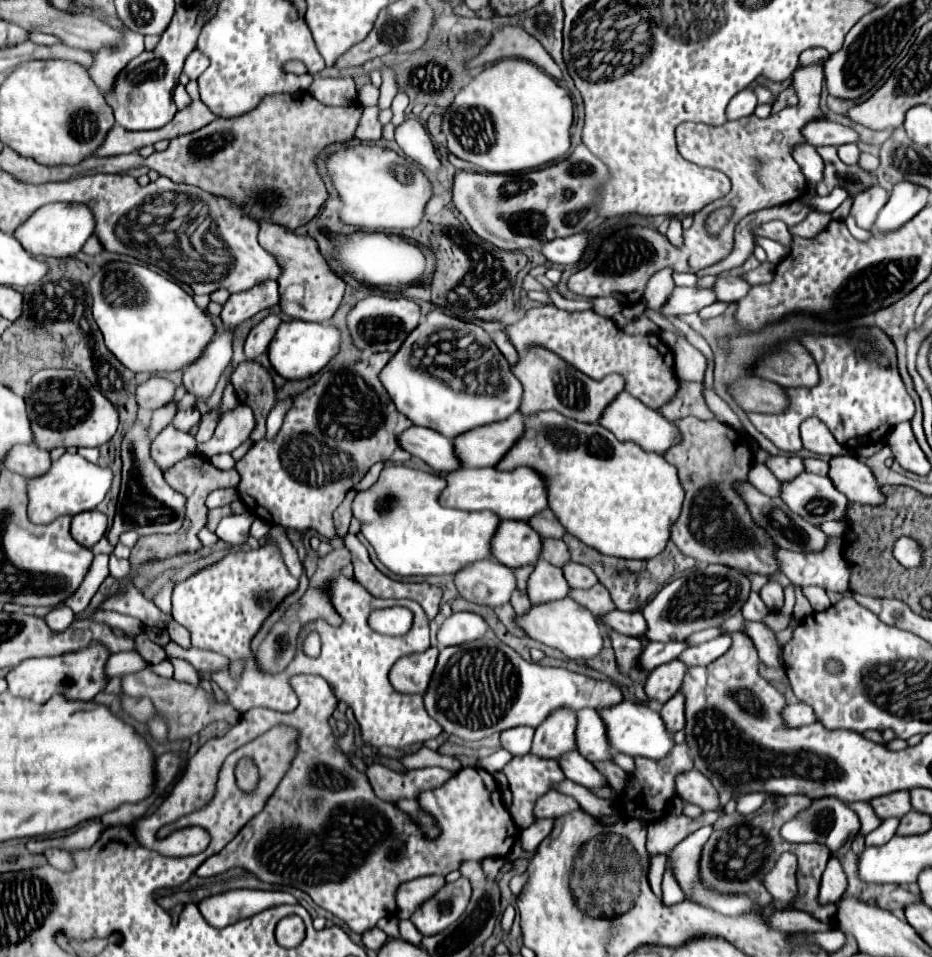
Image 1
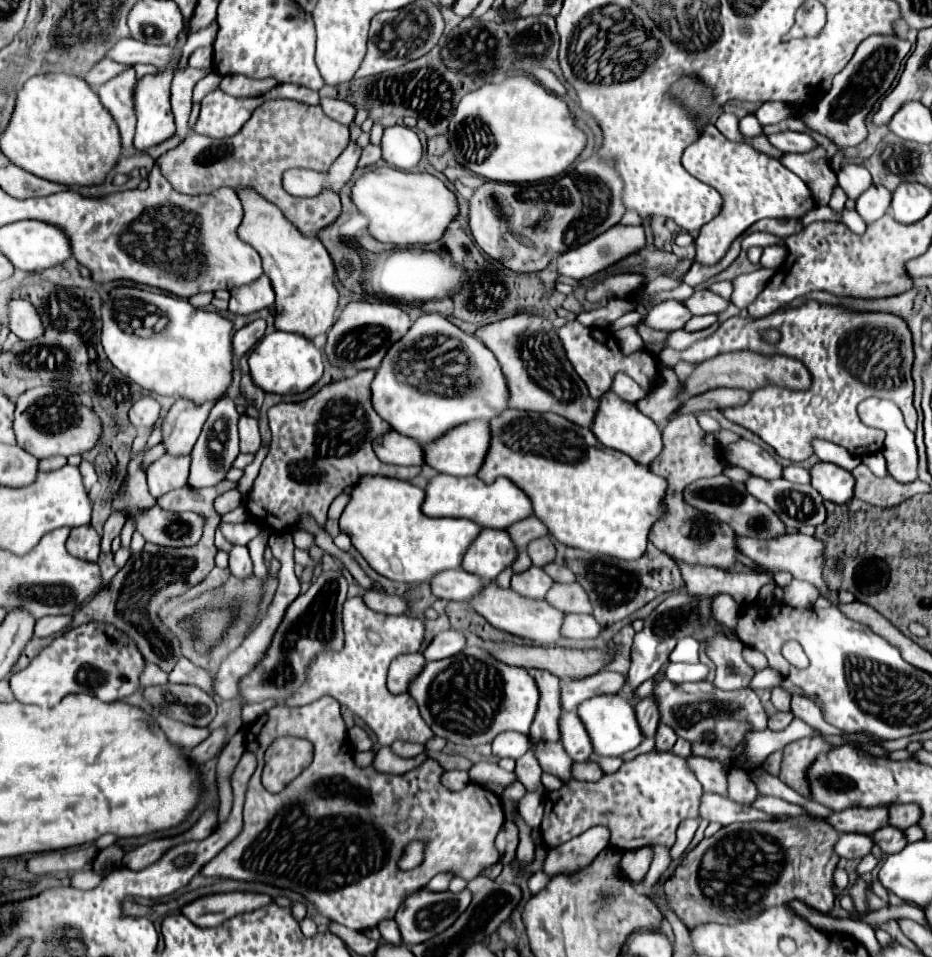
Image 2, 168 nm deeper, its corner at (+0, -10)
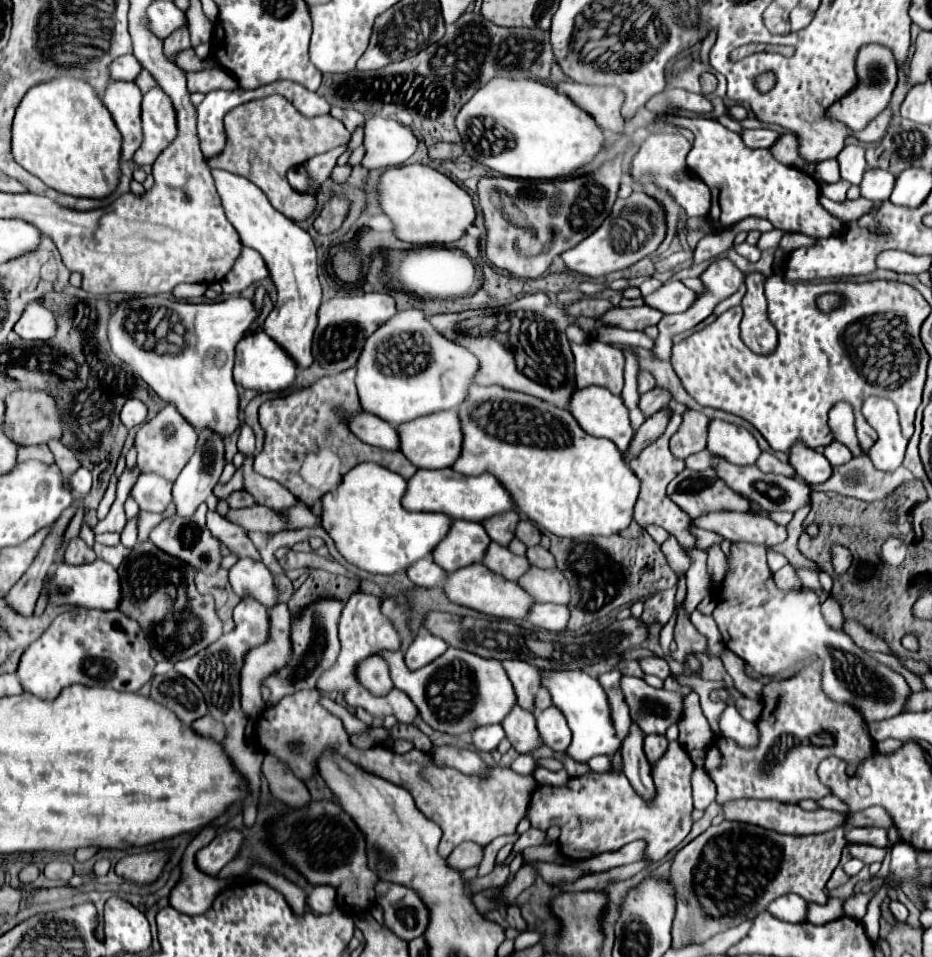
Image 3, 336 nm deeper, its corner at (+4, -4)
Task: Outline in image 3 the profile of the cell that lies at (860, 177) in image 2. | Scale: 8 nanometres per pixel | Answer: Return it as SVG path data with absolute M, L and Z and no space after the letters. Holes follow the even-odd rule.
M857 144L845 146L841 150L841 154L837 156L837 160L839 160L839 166L841 166L841 178L855 184L855 186L859 186L861 180L863 180L865 168L867 168L865 150Z

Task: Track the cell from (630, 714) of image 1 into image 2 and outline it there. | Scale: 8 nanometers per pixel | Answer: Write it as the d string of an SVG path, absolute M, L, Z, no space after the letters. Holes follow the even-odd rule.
M599 694L589 700L583 700L577 706L577 716L581 718L581 722L591 738L593 752L599 756L621 756L625 752L637 748L639 742L643 740L643 734L639 730L637 718L635 718L635 710L623 694Z

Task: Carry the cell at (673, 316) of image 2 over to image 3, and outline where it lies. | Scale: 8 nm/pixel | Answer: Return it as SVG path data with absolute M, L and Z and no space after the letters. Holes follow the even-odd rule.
M643 304L639 308L611 308L603 316L603 322L609 326L625 328L625 330L645 330L647 326L659 324L661 318L663 318L663 312Z

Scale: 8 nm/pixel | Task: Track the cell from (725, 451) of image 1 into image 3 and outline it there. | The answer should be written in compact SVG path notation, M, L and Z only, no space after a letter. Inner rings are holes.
M673 414L671 420L669 420L669 424L667 424L665 434L661 434L653 444L649 444L647 448L643 448L643 452L641 452L635 460L629 462L629 468L631 468L631 470L637 474L637 478L641 480L641 494L639 494L639 500L637 500L637 504L635 504L635 522L637 522L641 528L647 528L647 526L651 526L651 524L665 528L671 536L677 538L677 542L679 542L683 548L691 550L691 548L695 548L695 542L697 542L697 538L691 534L693 520L691 520L677 504L673 504L673 502L667 498L667 484L675 478L675 474L683 472L683 468L685 468L685 460L675 458L675 456L671 454L671 450L669 450L669 438L675 434L675 430L679 428L681 420L683 420L681 414Z

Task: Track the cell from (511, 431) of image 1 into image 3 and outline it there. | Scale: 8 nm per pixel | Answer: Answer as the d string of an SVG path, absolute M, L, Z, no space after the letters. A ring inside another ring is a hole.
M443 410L429 416L421 416L419 420L401 424L397 432L401 438L401 452L417 468L449 468L455 464L463 450L463 430L459 424L457 410Z

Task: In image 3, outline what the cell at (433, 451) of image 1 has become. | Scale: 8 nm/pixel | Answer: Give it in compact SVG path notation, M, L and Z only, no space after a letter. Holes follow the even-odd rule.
M361 412L361 414L351 416L349 428L365 444L371 444L371 446L377 446L383 450L391 450L391 452L399 450L397 430L391 424L387 424L385 420L379 420L377 416L373 416L369 412Z

